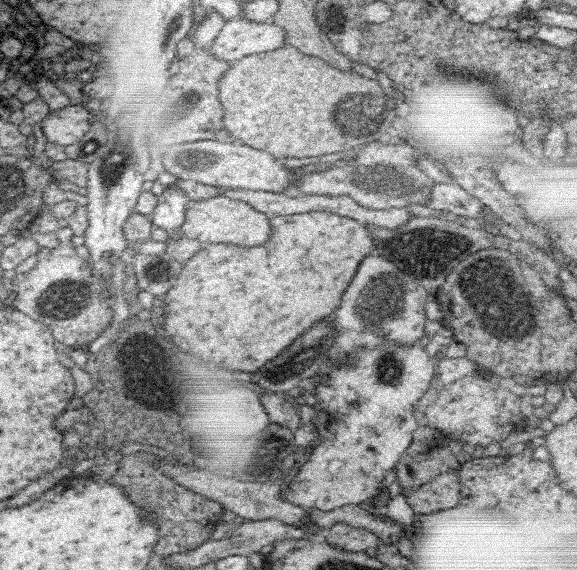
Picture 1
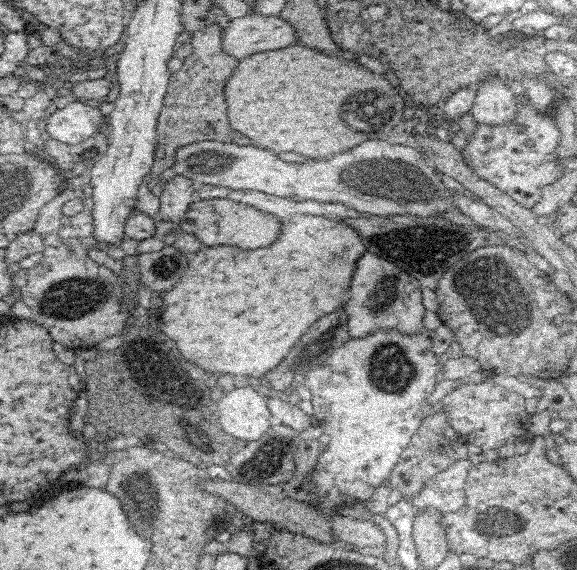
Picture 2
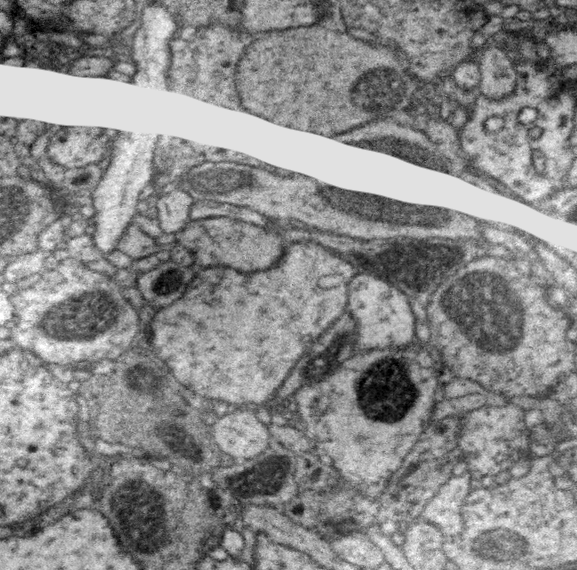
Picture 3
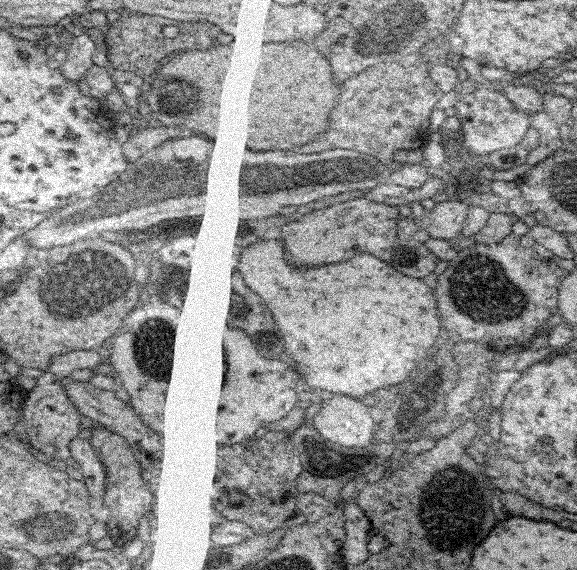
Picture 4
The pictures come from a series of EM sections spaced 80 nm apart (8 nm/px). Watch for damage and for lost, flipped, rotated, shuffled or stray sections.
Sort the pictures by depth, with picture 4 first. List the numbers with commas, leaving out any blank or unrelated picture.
4, 3, 2, 1

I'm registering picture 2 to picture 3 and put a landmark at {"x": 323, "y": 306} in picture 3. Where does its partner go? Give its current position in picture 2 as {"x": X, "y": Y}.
{"x": 329, "y": 282}

